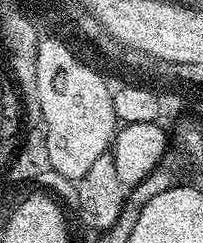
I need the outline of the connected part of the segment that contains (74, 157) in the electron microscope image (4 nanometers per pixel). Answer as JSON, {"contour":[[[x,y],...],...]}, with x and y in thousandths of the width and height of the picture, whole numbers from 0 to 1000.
{"contour":[[[217,152],[172,206],[182,395],[202,412],[207,514],[232,519],[222,621],[246,695],[355,741],[409,733],[478,642],[542,621],[576,531],[552,358],[478,313],[463,267],[414,255],[291,156]]]}

